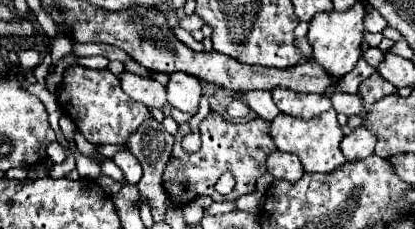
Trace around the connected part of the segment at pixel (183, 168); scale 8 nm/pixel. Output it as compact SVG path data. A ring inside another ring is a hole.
M209 113L199 123L199 131L203 139L203 155L187 155L187 151L181 147L183 137L175 135L173 153L163 171L163 187L173 205L187 205L197 195L209 195L213 201L233 201L245 193L255 191L255 181L265 173L265 161L275 151L275 145L269 137L269 121L251 119L245 123L229 123L221 119L221 115ZM223 171L231 171L235 177L235 187L229 195L219 195L213 189Z

